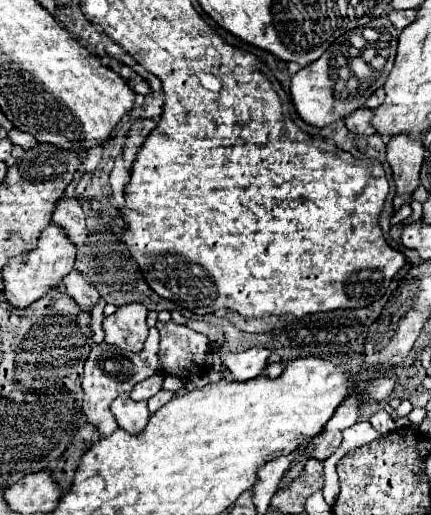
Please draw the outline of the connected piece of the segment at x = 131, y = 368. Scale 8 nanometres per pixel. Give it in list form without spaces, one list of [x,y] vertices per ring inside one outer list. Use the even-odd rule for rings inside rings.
[[[155,327],[151,329],[151,341],[147,341],[143,351],[139,351],[139,353],[117,349],[117,347],[105,343],[105,341],[93,345],[93,349],[91,349],[91,353],[85,361],[83,411],[87,415],[87,421],[93,423],[103,437],[111,435],[119,427],[113,413],[111,413],[111,409],[109,409],[113,399],[123,391],[131,391],[133,385],[143,381],[145,377],[151,377],[153,373],[161,373],[161,367],[157,363],[157,345],[159,345],[159,333],[157,333]]]

